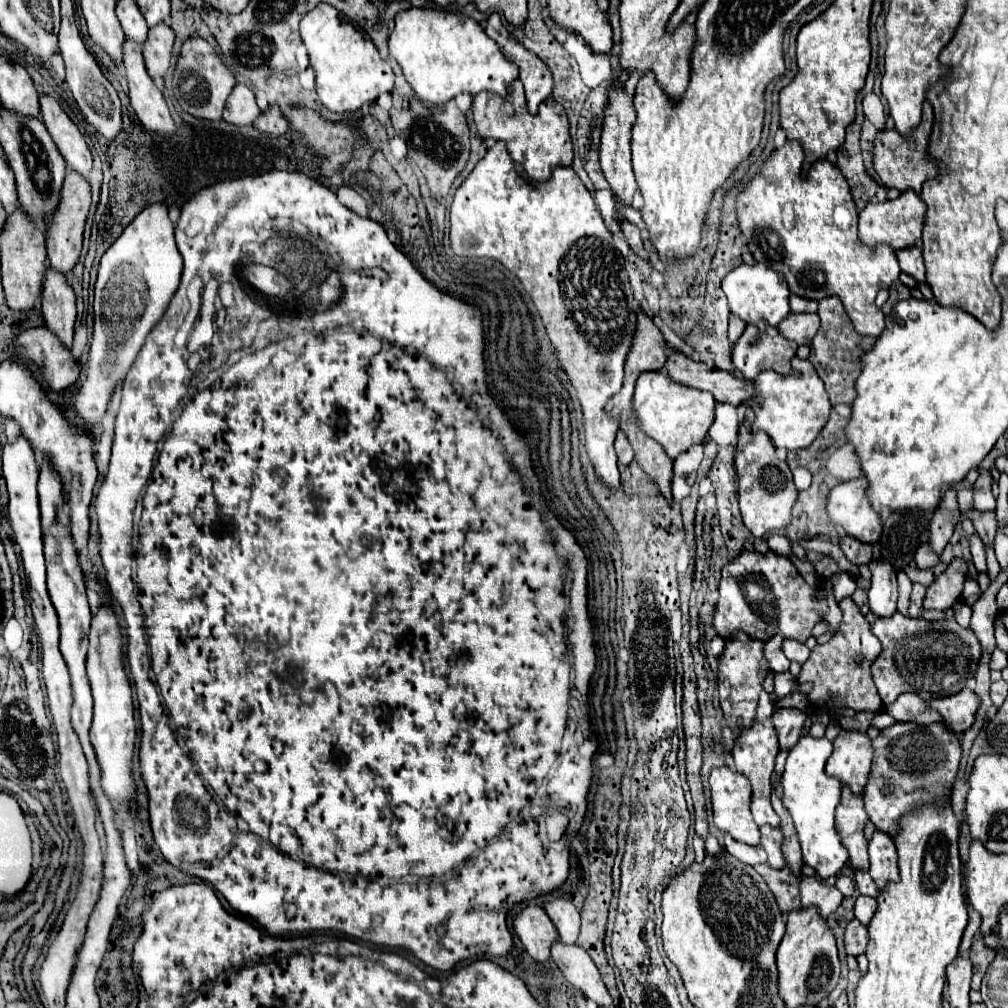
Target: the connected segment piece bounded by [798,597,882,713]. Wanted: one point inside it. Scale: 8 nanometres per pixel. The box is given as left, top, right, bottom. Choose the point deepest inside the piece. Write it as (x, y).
(838, 681)

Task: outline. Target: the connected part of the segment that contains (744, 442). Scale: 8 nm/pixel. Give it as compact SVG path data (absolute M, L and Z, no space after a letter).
M746 419L738 429L736 445L736 475L738 475L738 499L744 525L758 539L770 531L786 529L790 523L790 511L796 503L796 487L792 481L792 471L786 461L776 457L776 447L770 437L762 431L752 431L752 419Z

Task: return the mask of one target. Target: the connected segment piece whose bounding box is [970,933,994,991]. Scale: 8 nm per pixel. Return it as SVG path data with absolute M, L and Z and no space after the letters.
M980 933L974 937L974 945L970 949L970 961L974 967L974 975L972 975L972 989L980 991L980 981L986 973L986 969L990 967L990 963L994 961L994 951L986 949L986 945L982 945L982 937Z

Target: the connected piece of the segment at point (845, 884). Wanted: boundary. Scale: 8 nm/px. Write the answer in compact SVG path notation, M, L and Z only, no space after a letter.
M838 875L836 887L844 893L844 897L852 897L854 891L856 891L856 887L854 887L854 879L848 877L848 875Z

